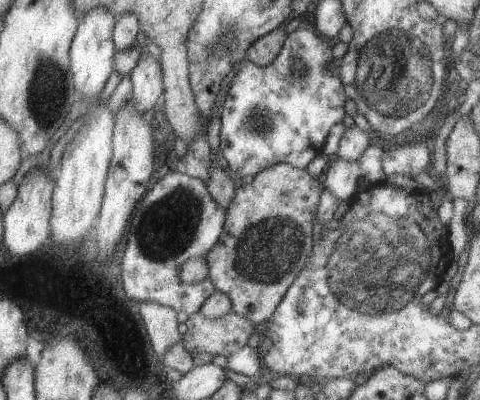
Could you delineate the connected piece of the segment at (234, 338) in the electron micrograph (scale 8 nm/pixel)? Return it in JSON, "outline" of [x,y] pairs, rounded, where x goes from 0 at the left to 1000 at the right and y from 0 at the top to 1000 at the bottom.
{"outline":[[[483,775],[475,788],[456,793],[454,798],[433,798],[433,793],[421,793],[417,780],[396,783],[385,803],[388,825],[377,838],[377,858],[383,873],[394,885],[402,883],[433,883],[433,888],[467,888],[477,890],[488,883],[500,868],[513,863],[517,840],[533,828],[527,820],[525,808],[500,788],[492,788]]]}

